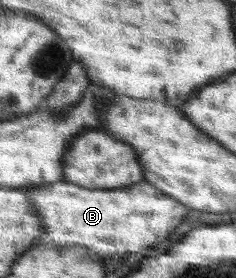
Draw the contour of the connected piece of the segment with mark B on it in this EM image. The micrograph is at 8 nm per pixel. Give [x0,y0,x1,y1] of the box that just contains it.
[22,182,189,256]

